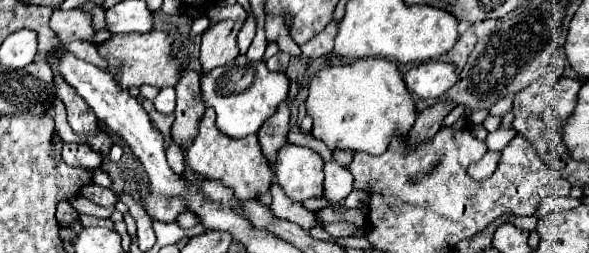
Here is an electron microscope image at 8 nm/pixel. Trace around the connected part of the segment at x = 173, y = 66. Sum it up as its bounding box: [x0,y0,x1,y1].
[98,31,184,89]

